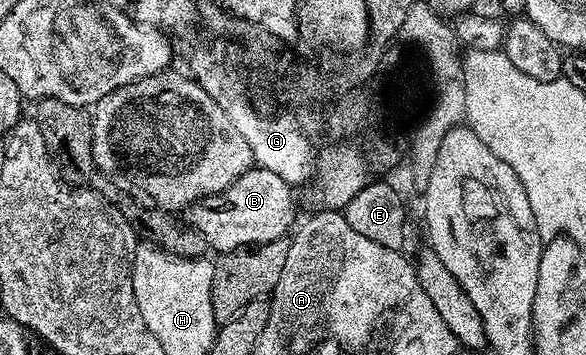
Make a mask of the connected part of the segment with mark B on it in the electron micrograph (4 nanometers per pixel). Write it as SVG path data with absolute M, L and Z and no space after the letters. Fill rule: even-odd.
M253 168L238 176L230 188L192 203L187 207L186 221L189 226L202 232L202 236L206 236L213 251L231 252L261 246L270 240L285 237L293 229L297 218L296 198L292 194L295 194L293 187L282 180L282 176Z

